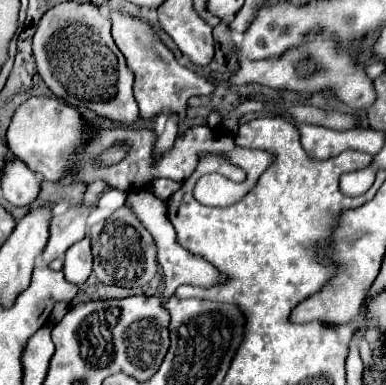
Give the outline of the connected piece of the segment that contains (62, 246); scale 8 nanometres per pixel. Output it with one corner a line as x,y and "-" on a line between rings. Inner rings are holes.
71,207
63,215
53,217
49,225
49,241
41,253
43,263
51,263
53,259
63,259
65,251
81,241
87,235
85,219
89,215
89,207

